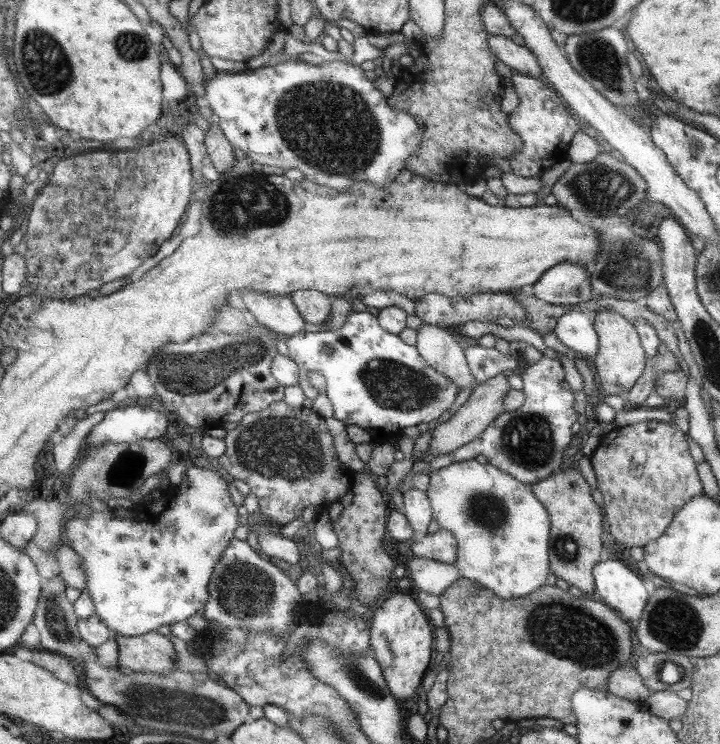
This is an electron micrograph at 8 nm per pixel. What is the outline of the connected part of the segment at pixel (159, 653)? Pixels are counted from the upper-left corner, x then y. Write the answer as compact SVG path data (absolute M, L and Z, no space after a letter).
M149 631L137 636L114 633L114 641L118 646L116 663L123 671L159 674L175 670L175 651L172 642L166 636L159 635L155 631Z

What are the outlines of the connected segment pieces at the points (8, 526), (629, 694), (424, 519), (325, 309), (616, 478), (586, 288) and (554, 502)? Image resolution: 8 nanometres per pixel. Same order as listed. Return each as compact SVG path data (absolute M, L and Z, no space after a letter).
M24 510L7 516L3 521L1 537L11 542L15 548L25 551L25 546L39 530L39 518Z
M626 664L610 674L608 692L628 699L629 702L645 702L651 690L643 684L635 668Z
M410 489L402 494L403 517L414 531L415 538L425 535L432 519L431 503L426 492Z
M315 289L297 290L290 294L293 304L304 322L321 325L329 316L331 296L321 294Z
M647 420L616 426L599 438L589 462L603 499L606 530L621 546L639 548L659 538L691 497L701 496L695 462L679 429Z
M573 262L557 263L531 285L535 298L565 308L590 300L591 289L588 267Z
M566 468L551 474L532 486L532 494L544 505L549 514L549 570L553 576L565 580L582 594L592 594L596 589L592 568L599 562L603 516L591 498L591 492L577 470Z

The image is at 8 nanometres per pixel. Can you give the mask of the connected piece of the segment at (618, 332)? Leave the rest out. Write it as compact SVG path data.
M611 309L596 310L593 326L598 336L598 343L590 366L594 371L595 383L599 386L601 395L628 395L629 390L643 372L643 362L647 357L641 350L642 346L639 346L636 327L631 326L631 322L622 314Z

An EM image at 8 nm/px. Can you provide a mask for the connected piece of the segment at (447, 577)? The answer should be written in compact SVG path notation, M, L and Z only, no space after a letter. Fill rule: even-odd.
M428 558L409 559L405 570L407 570L407 577L413 580L417 591L437 597L462 577L460 570L452 564L443 564Z

